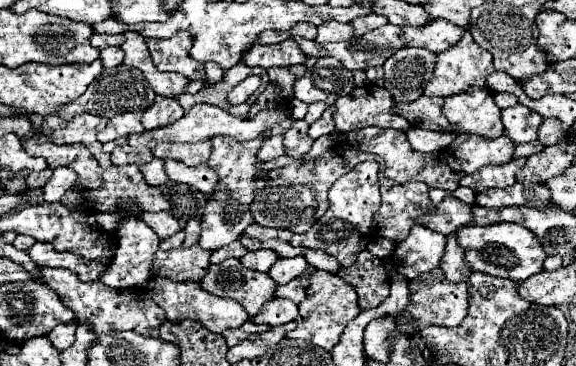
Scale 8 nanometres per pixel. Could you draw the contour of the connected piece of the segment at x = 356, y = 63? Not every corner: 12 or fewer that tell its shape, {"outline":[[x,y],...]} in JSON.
{"outline":[[386,24],[346,42],[292,40],[306,56],[332,56],[348,70],[382,66],[406,46]]}

